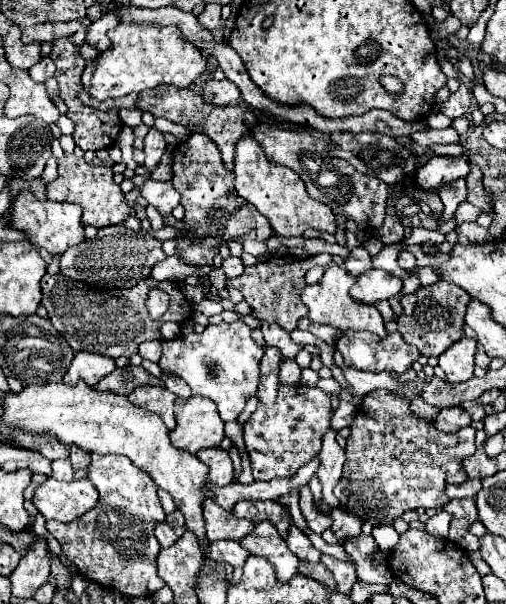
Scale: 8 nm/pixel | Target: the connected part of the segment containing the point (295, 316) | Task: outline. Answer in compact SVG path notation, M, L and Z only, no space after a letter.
M317 254L307 260L293 260L293 256L273 256L267 262L246 267L241 276L227 281L229 287L237 288L249 304L253 316L261 322L275 322L283 330L295 330L299 318L307 316L307 306L301 302L301 290L305 284L305 274L313 266L327 266L331 262L329 254Z

